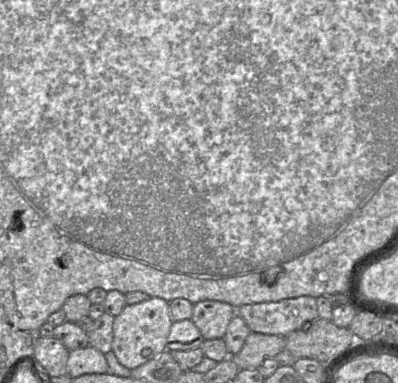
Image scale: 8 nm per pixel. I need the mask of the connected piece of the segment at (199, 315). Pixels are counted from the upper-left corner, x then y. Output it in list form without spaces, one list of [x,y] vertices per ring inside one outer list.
[[[204,300],[194,304],[191,320],[204,339],[223,338],[236,309],[220,301]]]

